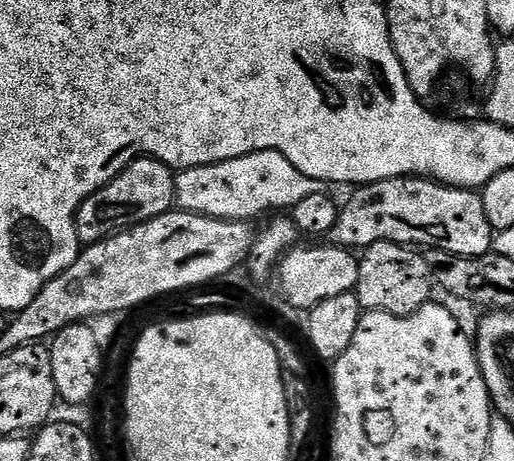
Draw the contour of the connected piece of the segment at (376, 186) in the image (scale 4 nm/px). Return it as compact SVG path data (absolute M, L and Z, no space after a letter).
M398 176L392 180L378 180L372 184L356 187L351 201L340 207L337 226L331 231L330 239L338 247L362 250L377 242L391 240L395 244L414 246L419 250L436 248L454 256L483 256L492 251L493 233L489 218L485 218L483 197L469 188L450 188L437 180L422 176Z

